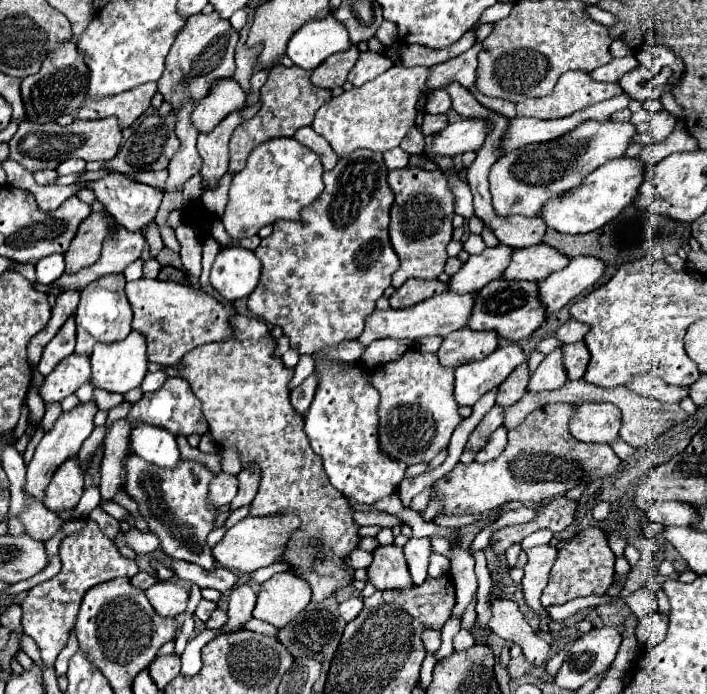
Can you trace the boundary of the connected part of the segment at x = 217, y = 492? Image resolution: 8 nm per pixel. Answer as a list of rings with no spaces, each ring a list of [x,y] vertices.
[[[218,473],[212,481],[210,481],[210,501],[216,507],[228,505],[238,493],[238,477],[236,475],[228,475],[228,473]]]

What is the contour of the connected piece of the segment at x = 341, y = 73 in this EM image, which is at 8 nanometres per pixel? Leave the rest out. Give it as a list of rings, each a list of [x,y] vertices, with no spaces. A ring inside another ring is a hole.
[[[354,45],[348,47],[346,51],[330,55],[322,65],[318,65],[312,71],[312,83],[318,87],[326,87],[326,89],[342,87],[356,59],[358,59],[358,47]]]

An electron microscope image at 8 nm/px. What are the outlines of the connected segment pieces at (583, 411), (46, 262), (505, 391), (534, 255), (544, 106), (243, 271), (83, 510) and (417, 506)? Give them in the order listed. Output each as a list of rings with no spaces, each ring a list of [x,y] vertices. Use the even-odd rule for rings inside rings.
[[[584,401],[574,405],[576,411],[570,419],[570,433],[582,443],[612,445],[620,431],[620,411],[612,403]]]
[[[54,253],[48,255],[46,259],[40,259],[36,263],[36,281],[50,285],[54,279],[58,279],[58,275],[62,275],[66,271],[66,263],[64,263],[64,255],[62,253]]]
[[[524,363],[522,367],[518,367],[518,369],[514,371],[514,375],[510,375],[510,379],[506,379],[506,383],[502,383],[502,387],[498,387],[496,405],[500,405],[500,407],[510,407],[510,405],[514,405],[518,399],[522,399],[522,395],[526,393],[528,379],[530,379],[530,373],[528,373],[528,365]]]
[[[544,243],[514,249],[510,257],[510,265],[504,271],[506,281],[540,281],[552,271],[560,271],[570,261],[560,251],[546,247]]]
[[[568,71],[564,73],[554,91],[546,97],[536,97],[536,99],[526,99],[522,103],[516,105],[518,109],[518,117],[536,117],[536,119],[560,119],[560,117],[568,117],[572,115],[574,111],[580,111],[584,107],[590,107],[594,103],[600,103],[600,101],[606,101],[614,95],[620,95],[622,93],[622,87],[618,83],[600,83],[600,81],[594,81],[590,77],[588,71]]]
[[[234,245],[222,249],[216,255],[210,283],[224,299],[236,301],[248,297],[250,291],[254,291],[260,271],[262,265],[258,263],[258,257],[252,251]]]
[[[90,487],[84,493],[76,506],[71,520],[80,520],[88,517],[90,511],[100,505],[101,494],[98,487]]]
[[[426,487],[422,493],[418,493],[414,499],[412,499],[412,509],[416,511],[416,513],[422,513],[424,509],[426,509],[426,505],[428,505],[428,499],[426,499],[426,495],[430,495],[430,491],[432,491],[432,487]]]

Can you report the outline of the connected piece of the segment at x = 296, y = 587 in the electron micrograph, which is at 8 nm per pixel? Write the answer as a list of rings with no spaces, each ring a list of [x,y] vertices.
[[[292,571],[276,573],[262,583],[252,615],[280,629],[310,603],[310,593],[310,585]]]

